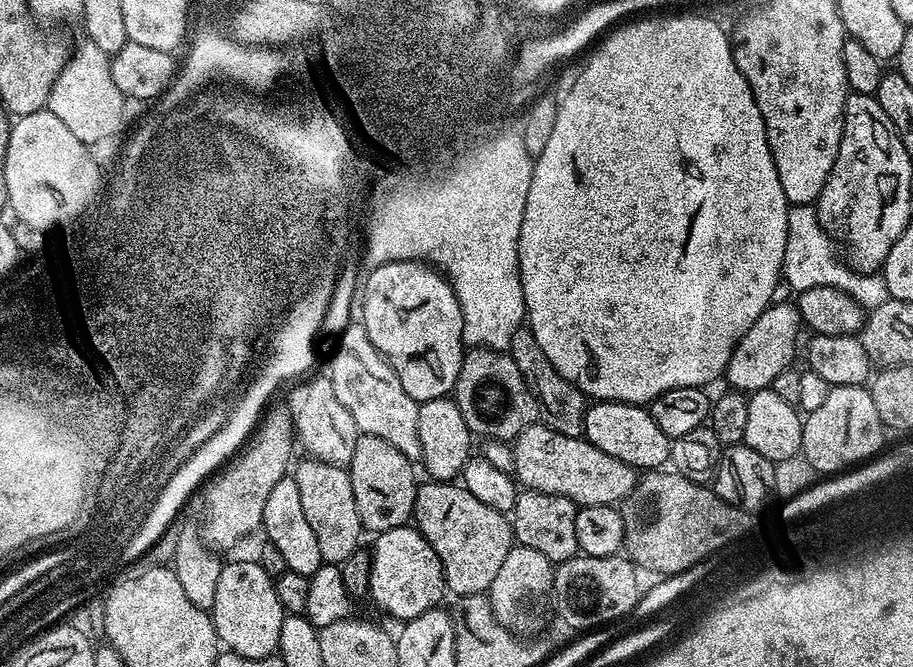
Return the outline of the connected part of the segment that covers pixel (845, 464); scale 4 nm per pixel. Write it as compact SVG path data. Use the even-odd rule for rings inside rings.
M864 386L832 387L830 394L826 394L826 403L807 413L803 422L800 451L803 459L808 459L809 466L817 468L822 472L820 474L839 474L859 466L873 459L885 447L884 423L878 418L878 410L874 410L871 391Z

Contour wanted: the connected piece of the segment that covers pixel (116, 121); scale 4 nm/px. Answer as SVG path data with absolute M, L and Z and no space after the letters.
M84 42L84 45L77 52L75 49L71 53L68 63L64 65L60 75L53 82L46 108L58 118L62 118L63 124L73 132L74 138L78 138L89 146L95 146L99 140L110 139L123 126L124 104L126 104L126 97L122 94L122 90L118 90L118 86L114 86L109 57L102 50L98 50L98 46Z

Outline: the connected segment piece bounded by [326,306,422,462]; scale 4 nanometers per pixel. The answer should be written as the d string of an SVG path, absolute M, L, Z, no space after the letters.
M363 307L352 309L351 320L339 334L340 345L332 356L332 369L326 372L332 380L338 401L346 406L357 423L357 430L365 436L382 438L390 442L406 458L416 462L420 460L422 446L418 442L418 410L420 404L402 390L402 382L398 382L398 374L389 366L383 354L370 342L370 334L366 334Z

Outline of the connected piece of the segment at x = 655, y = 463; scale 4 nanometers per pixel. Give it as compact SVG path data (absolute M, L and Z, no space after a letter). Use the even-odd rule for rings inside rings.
M609 400L589 403L584 409L582 436L602 450L602 454L610 454L610 458L618 458L618 462L626 462L637 470L660 470L670 460L672 441L658 430L658 422L654 422L647 407L639 404L619 404Z

